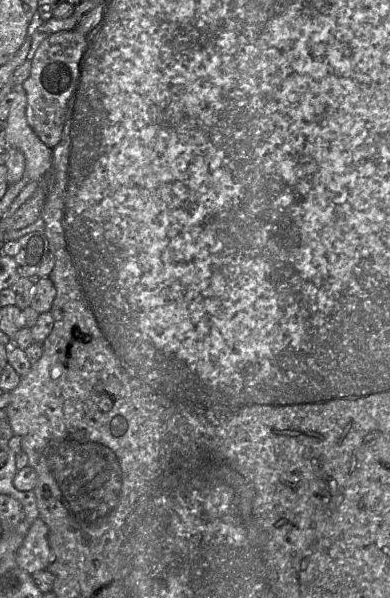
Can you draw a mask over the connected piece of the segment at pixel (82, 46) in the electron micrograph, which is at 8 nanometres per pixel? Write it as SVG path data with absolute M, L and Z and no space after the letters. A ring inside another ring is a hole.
M77 30L60 31L48 36L31 59L31 72L22 83L26 93L28 124L49 148L54 148L62 137L68 102L80 86L87 58L88 36Z

